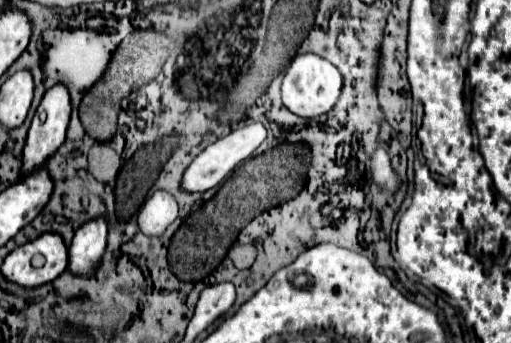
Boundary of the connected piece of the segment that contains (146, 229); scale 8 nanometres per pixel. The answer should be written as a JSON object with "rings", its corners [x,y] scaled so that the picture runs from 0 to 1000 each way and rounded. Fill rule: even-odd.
{"rings":[[[301,557],[270,621],[270,662],[290,691],[313,691],[344,633],[348,633],[344,580],[325,557]]]}

